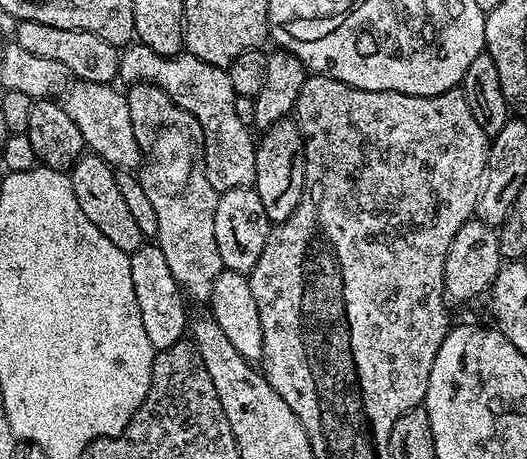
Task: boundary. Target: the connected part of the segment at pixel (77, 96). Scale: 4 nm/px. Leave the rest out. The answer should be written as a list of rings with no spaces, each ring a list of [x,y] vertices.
[[[77,80],[64,93],[63,107],[71,114],[71,122],[79,126],[88,151],[94,156],[102,156],[108,164],[121,170],[133,170],[141,163],[139,142],[135,142],[135,130],[131,130],[131,110],[124,95],[116,92],[116,87]]]

